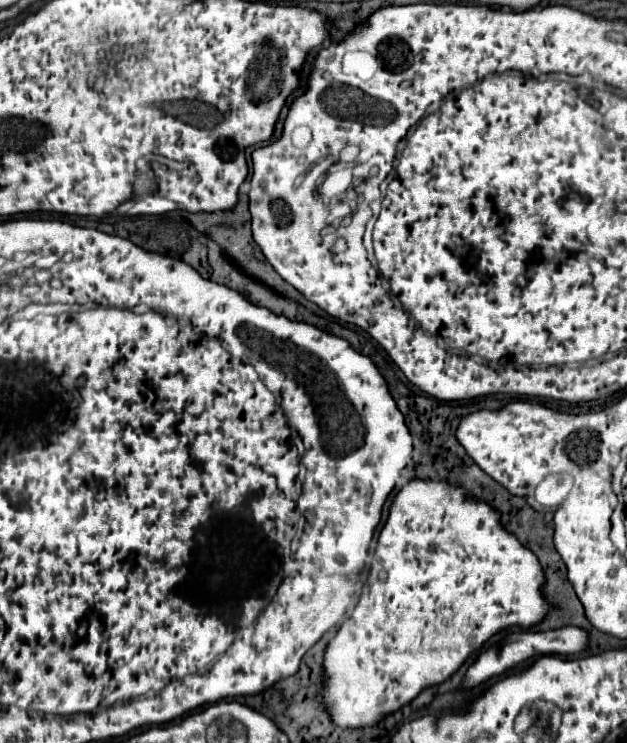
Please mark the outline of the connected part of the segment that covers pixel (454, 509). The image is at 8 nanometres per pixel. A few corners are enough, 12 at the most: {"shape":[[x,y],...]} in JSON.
{"shape":[[438,479],[392,501],[322,703],[374,725],[490,635],[544,573]]}

